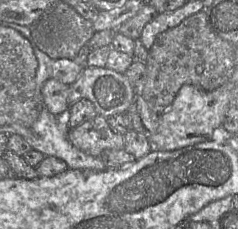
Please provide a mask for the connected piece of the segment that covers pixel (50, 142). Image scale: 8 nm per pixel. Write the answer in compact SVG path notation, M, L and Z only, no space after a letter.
M43 101L42 110L38 119L30 126L32 134L21 135L34 150L43 153L45 156L54 156L63 160L70 169L103 171L107 167L100 157L91 156L76 148L69 140L68 112L55 116L48 111Z

